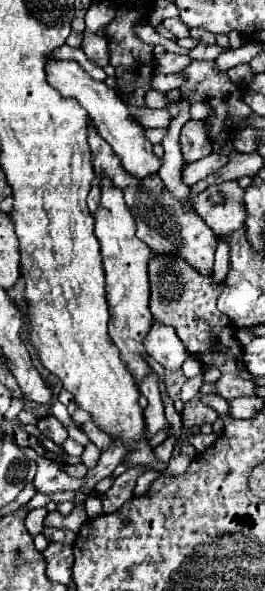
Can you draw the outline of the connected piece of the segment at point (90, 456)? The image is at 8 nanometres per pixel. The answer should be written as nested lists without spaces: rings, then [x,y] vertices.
[[[90,442],[88,445],[85,446],[84,452],[81,455],[82,463],[88,469],[92,469],[96,466],[100,454],[101,451],[98,449],[98,447]]]

